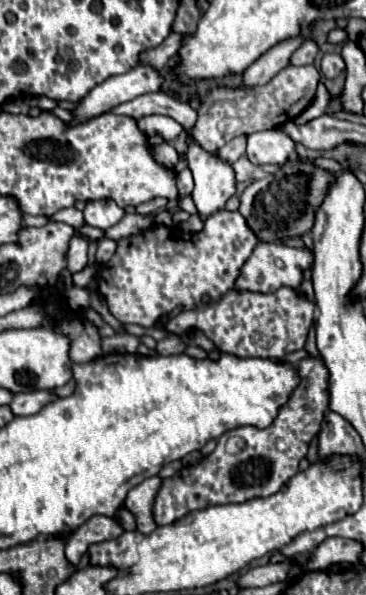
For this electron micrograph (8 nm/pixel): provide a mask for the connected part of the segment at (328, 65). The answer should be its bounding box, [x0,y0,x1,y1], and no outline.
[322,52,346,78]

